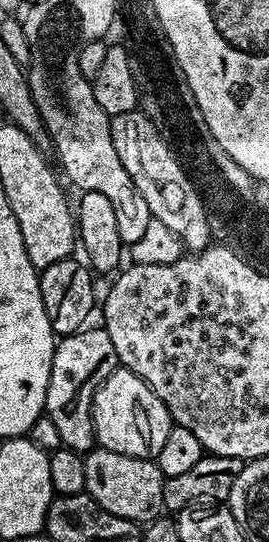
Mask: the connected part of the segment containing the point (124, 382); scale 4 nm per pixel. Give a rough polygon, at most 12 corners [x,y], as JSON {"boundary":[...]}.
{"boundary":[[126,367],[93,398],[93,434],[108,451],[153,459],[167,405]]}

